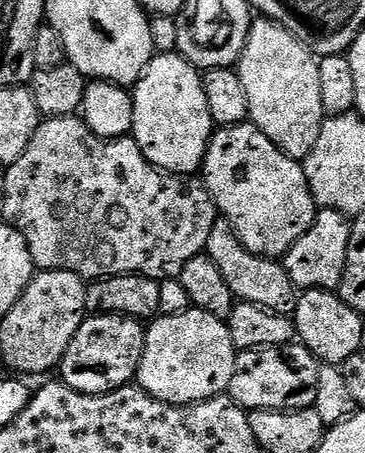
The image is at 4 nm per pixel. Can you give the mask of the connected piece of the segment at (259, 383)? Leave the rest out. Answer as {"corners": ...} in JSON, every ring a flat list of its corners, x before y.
{"corners":[[299,341,287,345,271,345,259,349,238,351,235,361,235,374,227,392,244,411,302,411,312,407,315,393,319,393,319,369,323,366,320,359,306,349]]}

